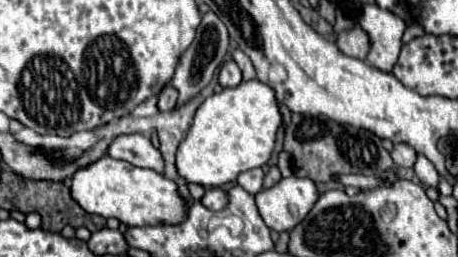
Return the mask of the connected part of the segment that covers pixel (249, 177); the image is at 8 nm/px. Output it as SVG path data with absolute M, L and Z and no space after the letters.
M251 169L251 171L245 171L243 175L239 175L237 183L251 195L259 193L261 187L263 187L263 171L261 169Z

